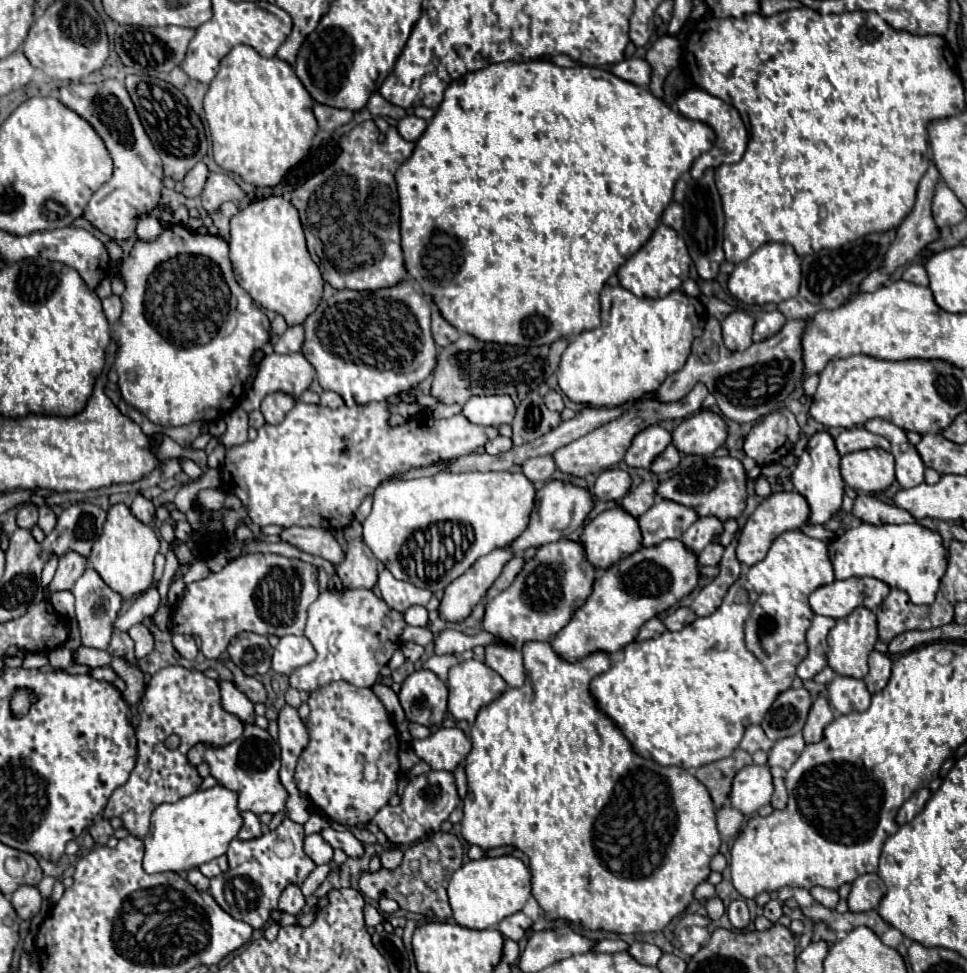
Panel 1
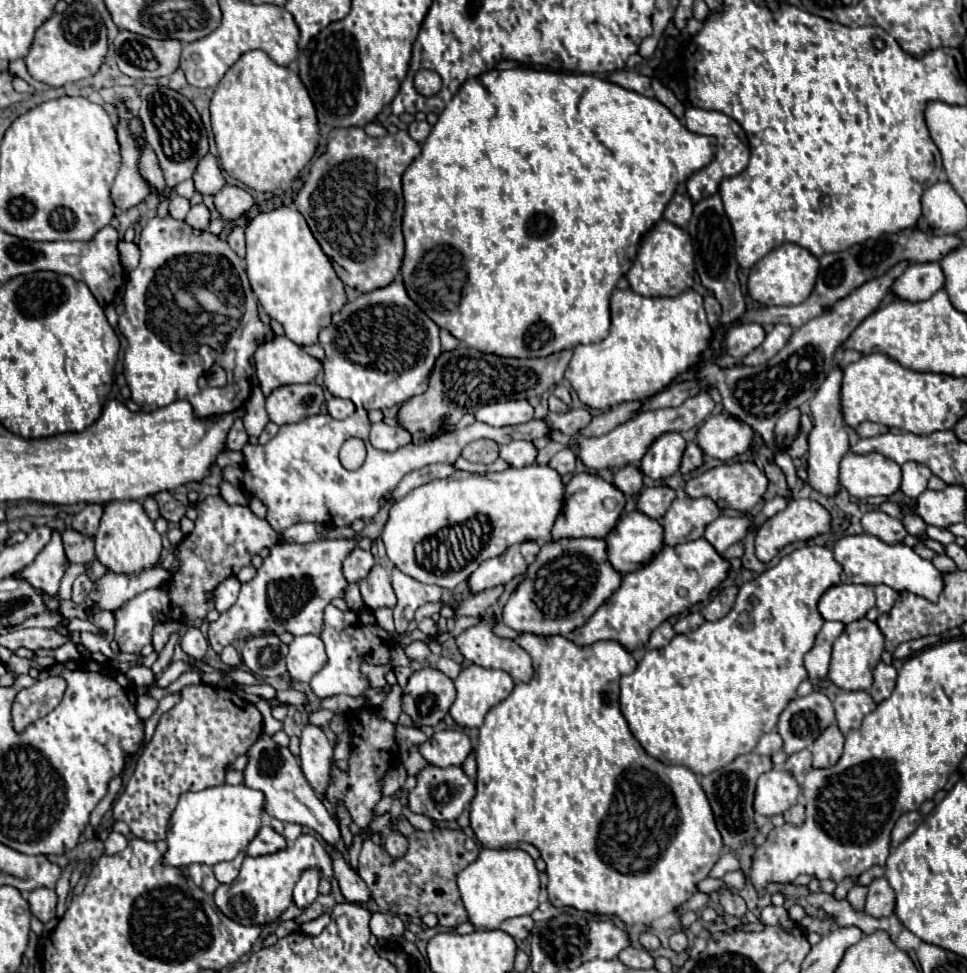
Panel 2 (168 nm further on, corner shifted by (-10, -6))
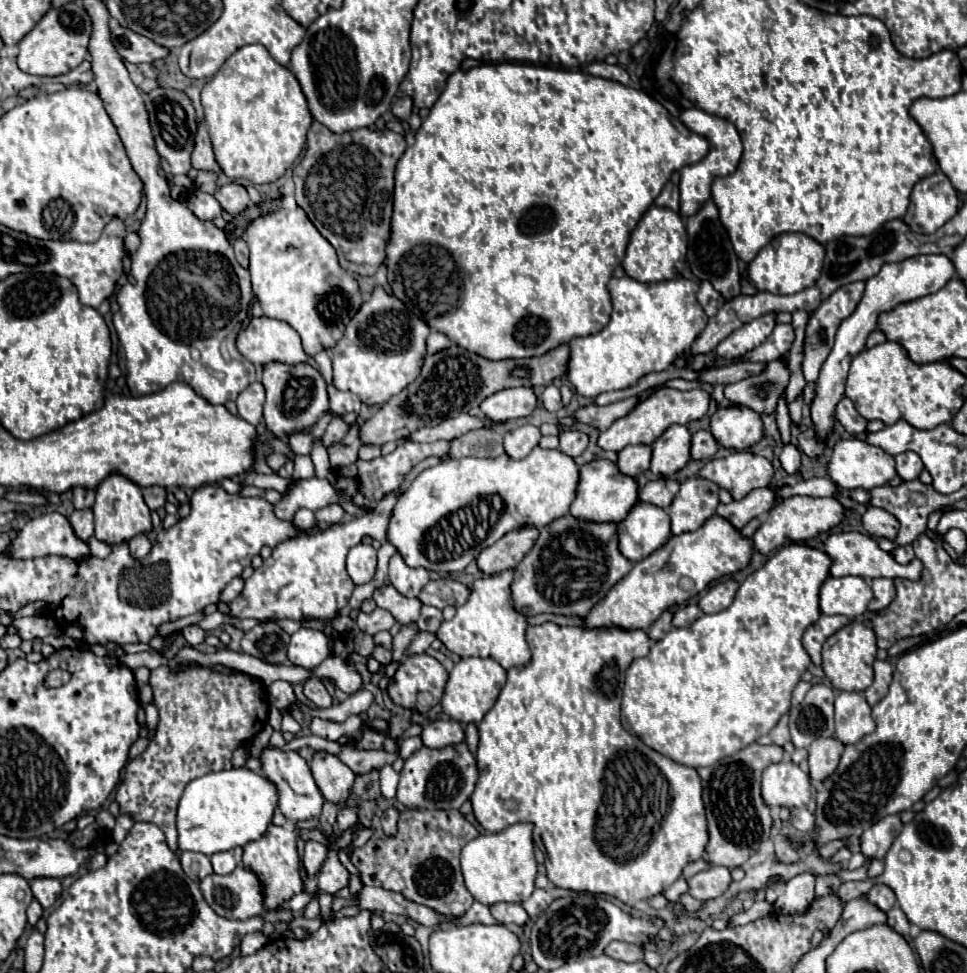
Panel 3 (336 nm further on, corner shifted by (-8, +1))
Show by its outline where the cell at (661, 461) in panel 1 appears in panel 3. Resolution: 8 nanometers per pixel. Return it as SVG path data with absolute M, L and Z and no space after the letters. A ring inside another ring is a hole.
M697 431L691 441L691 459L711 459L717 453L719 445L709 431Z

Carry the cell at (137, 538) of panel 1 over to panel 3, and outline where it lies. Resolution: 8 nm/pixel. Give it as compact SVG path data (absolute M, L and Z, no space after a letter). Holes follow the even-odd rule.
M109 475L95 489L95 493L97 493L97 501L93 505L93 513L95 513L95 537L99 541L105 541L109 545L121 545L123 541L129 541L141 533L147 535L153 529L151 513L143 501L141 489L129 479L121 475Z

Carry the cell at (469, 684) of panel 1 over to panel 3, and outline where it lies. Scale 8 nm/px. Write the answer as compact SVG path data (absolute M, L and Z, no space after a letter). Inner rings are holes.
M481 657L461 659L449 673L441 707L451 719L459 723L479 723L483 715L493 707L497 693L505 685L505 679L507 679L507 671L493 659L481 659Z

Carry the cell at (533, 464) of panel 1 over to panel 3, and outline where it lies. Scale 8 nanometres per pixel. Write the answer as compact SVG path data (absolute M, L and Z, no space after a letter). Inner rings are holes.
M567 429L567 431L563 431L559 435L559 451L563 451L565 455L575 459L575 457L579 457L585 451L587 441L589 439L587 439L585 433L581 433L577 429Z

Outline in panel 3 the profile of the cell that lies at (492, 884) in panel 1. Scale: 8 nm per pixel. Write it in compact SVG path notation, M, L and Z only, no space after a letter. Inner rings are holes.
M517 823L501 833L479 835L461 851L461 871L467 891L475 901L491 907L495 903L523 903L535 891L537 861L533 855L531 825Z

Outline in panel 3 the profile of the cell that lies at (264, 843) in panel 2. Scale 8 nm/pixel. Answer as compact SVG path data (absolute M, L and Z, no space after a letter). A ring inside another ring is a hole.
M269 825L261 839L251 841L243 847L243 867L257 873L257 877L263 883L263 895L265 895L265 909L275 909L283 901L291 899L295 893L303 891L303 883L299 877L299 857L295 847L295 831L291 827L277 827Z

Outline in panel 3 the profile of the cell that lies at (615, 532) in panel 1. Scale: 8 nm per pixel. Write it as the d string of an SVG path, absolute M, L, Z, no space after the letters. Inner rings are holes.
M637 501L629 515L617 523L619 551L631 563L637 563L671 537L671 521L665 509Z

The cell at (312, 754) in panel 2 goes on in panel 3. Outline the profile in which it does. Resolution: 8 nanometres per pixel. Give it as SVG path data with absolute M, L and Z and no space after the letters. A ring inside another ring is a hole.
M315 751L311 759L311 773L323 797L333 803L345 801L355 781L355 773L337 755L327 751Z

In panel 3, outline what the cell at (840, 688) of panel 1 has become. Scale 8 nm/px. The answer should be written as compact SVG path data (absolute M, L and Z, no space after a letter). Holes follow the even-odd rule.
M839 691L835 697L835 737L841 743L857 743L863 735L873 733L875 721L871 719L871 707L857 691Z

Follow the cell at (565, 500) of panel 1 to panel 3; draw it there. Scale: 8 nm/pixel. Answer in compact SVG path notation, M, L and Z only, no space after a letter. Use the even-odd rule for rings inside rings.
M597 459L585 463L579 469L579 483L577 483L577 497L571 505L571 515L583 521L597 521L597 523L619 523L625 519L629 509L637 503L637 481L623 475L615 463L607 459Z

